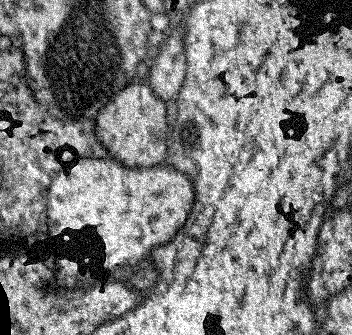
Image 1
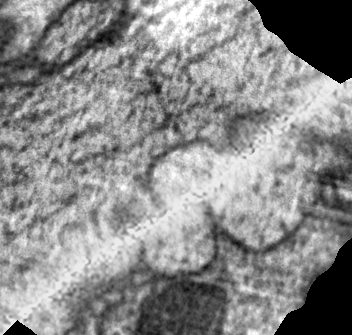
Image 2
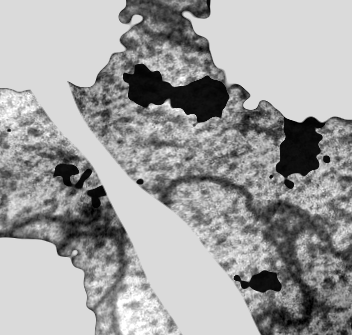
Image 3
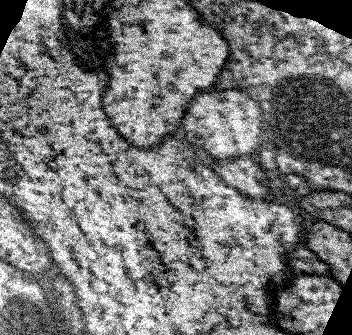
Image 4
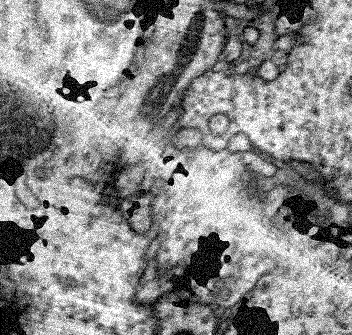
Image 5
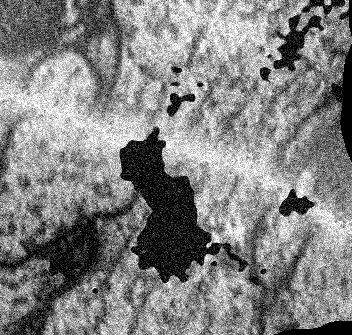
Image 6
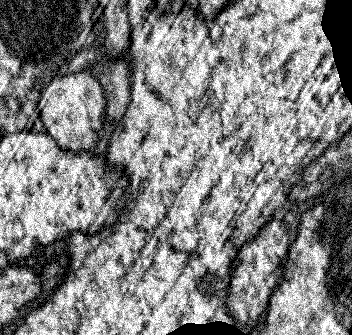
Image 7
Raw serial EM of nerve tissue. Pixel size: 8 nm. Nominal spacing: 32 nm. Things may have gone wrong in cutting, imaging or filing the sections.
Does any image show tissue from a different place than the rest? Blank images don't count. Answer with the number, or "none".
5

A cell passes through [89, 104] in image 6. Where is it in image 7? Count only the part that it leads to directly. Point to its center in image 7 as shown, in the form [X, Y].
[71, 108]

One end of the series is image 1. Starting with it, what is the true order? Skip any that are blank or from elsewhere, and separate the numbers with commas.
1, 2, 3, 4, 6, 7

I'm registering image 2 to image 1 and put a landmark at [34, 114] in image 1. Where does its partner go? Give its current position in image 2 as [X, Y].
[252, 308]

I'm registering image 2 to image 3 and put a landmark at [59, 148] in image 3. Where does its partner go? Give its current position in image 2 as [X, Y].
[53, 199]

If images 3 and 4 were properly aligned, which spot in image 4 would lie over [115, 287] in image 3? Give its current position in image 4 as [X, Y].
[205, 93]

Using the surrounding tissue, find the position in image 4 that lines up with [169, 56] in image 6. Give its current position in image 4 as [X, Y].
[203, 228]

